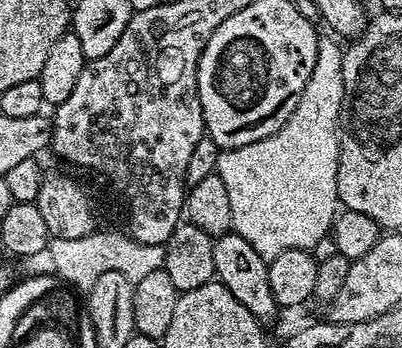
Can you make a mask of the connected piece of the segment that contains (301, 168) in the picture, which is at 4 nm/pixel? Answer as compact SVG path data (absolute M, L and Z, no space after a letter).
M319 41L316 64L312 76L298 93L298 103L288 120L272 136L244 144L240 148L223 150L218 156L216 173L228 188L228 201L232 208L233 233L244 236L264 259L280 256L289 250L313 251L319 240L331 233L340 210L338 200L338 121L344 104L343 47L334 42Z

